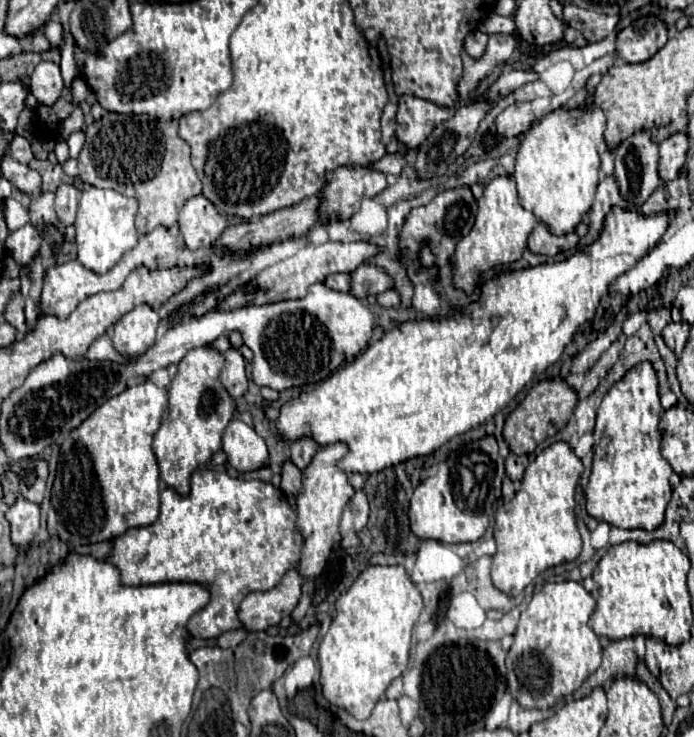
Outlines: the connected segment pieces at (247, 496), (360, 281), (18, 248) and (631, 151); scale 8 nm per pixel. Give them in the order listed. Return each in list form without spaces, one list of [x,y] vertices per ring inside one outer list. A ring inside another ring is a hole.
[[[201,471],[191,477],[189,497],[179,497],[173,489],[161,491],[161,513],[153,525],[129,529],[125,535],[113,539],[113,553],[109,563],[113,563],[121,573],[121,585],[157,585],[157,583],[201,583],[209,593],[211,601],[201,611],[197,611],[189,623],[187,631],[197,639],[215,639],[231,629],[239,629],[237,619],[239,603],[245,595],[253,591],[269,591],[277,587],[285,571],[299,565],[303,539],[295,529],[295,511],[287,503],[281,489],[261,479],[233,479],[227,473]]]
[[[363,263],[361,267],[357,267],[357,271],[351,273],[353,279],[353,291],[351,295],[355,295],[357,299],[365,299],[369,295],[379,295],[387,289],[391,289],[391,279],[389,275],[373,265]]]
[[[25,225],[25,227],[9,233],[5,243],[7,243],[11,257],[19,265],[27,265],[37,257],[39,249],[43,245],[43,237],[39,235],[39,231],[33,225]]]
[[[647,131],[631,135],[627,141],[623,141],[617,147],[617,151],[615,151],[615,179],[619,183],[619,193],[631,211],[637,211],[649,199],[649,195],[659,187],[661,179],[657,175],[657,161],[659,161],[659,151],[657,151],[657,145],[649,139]]]

